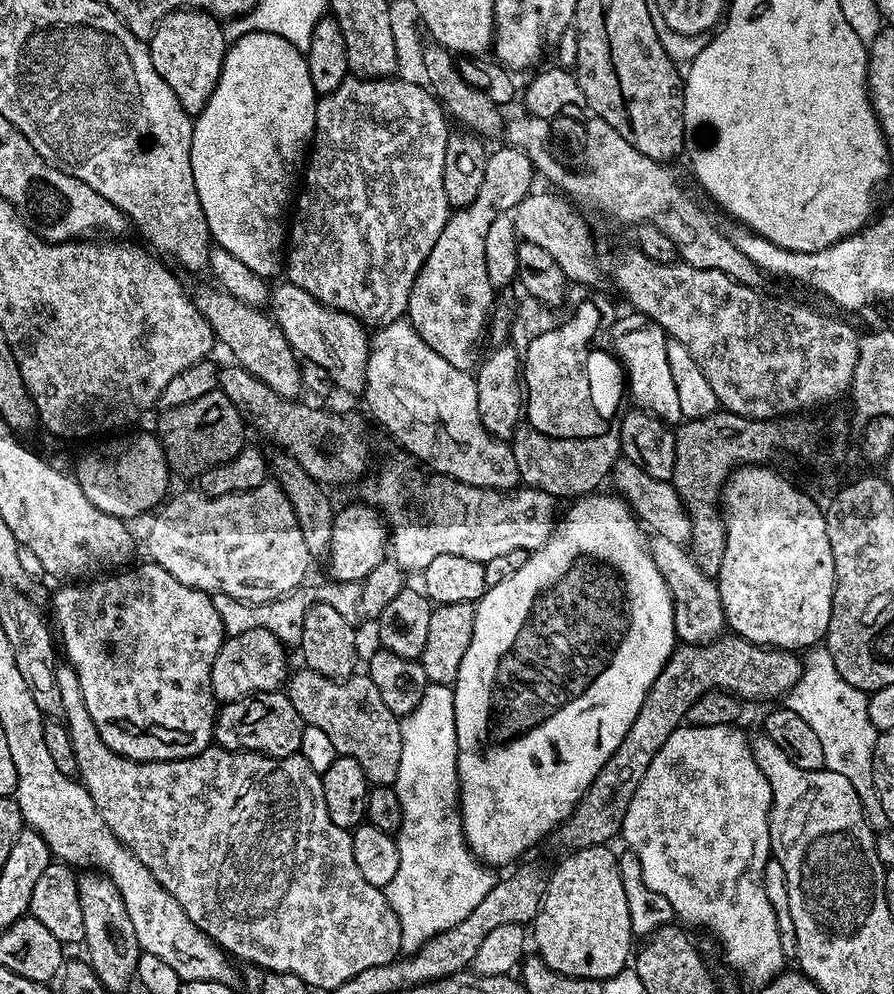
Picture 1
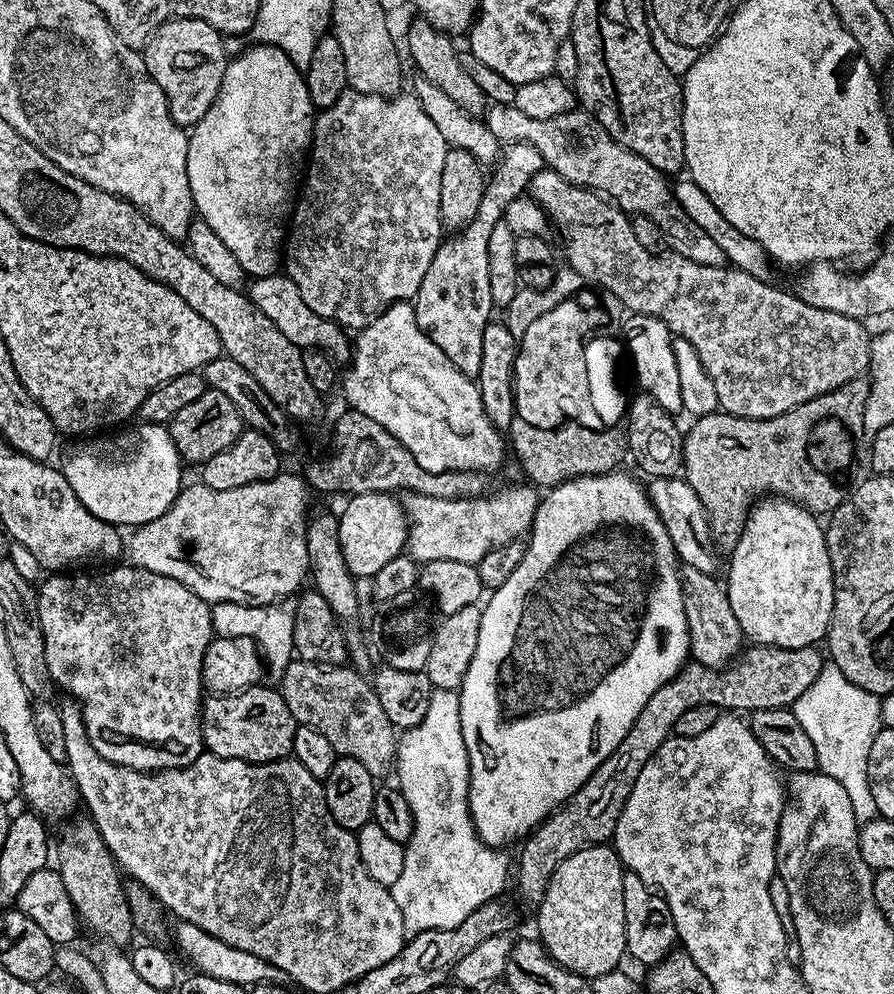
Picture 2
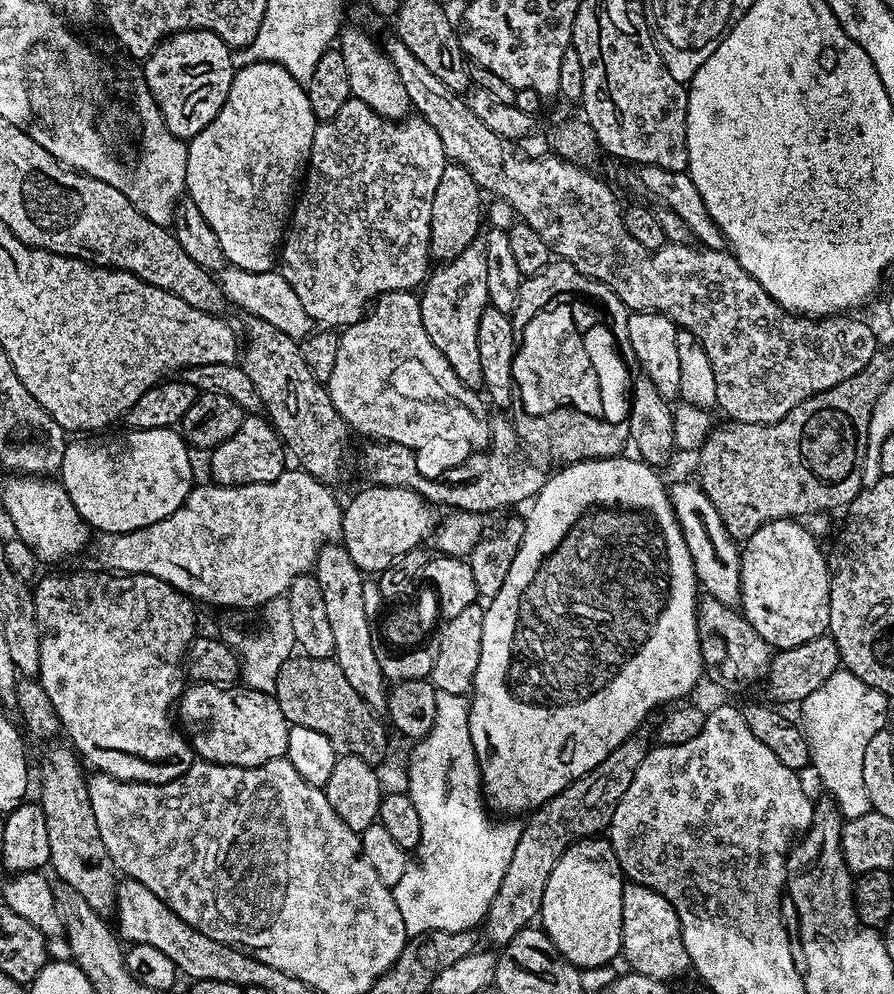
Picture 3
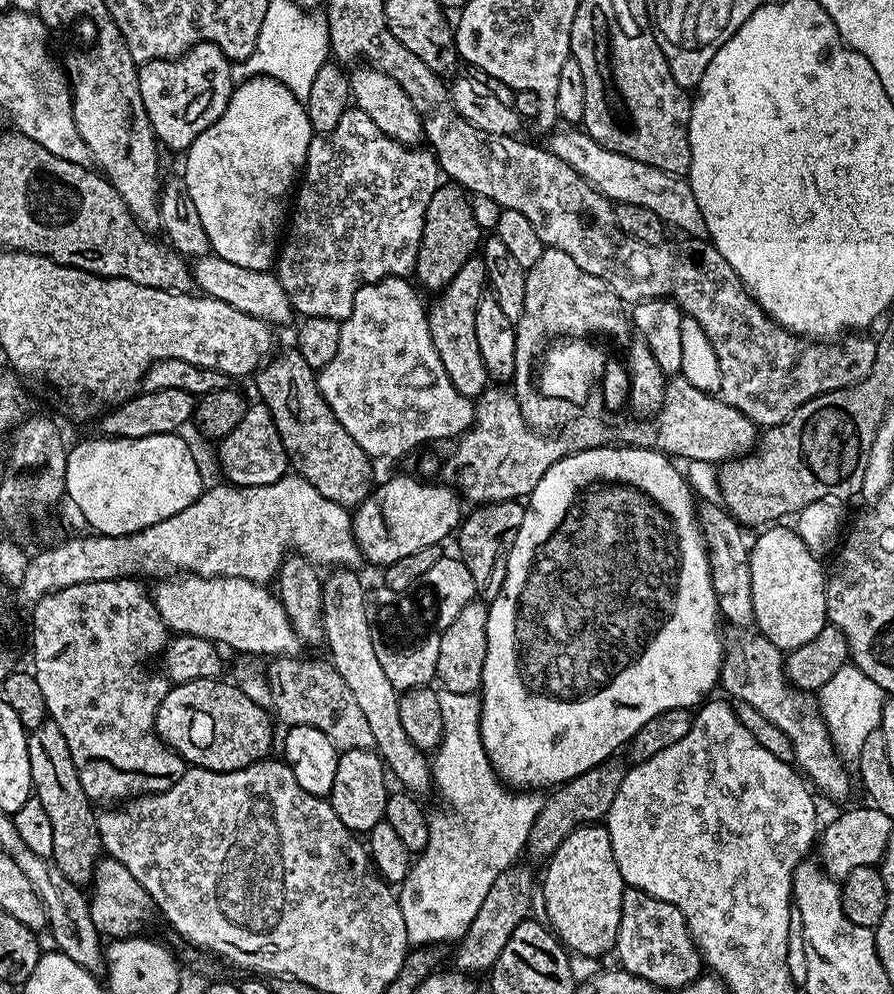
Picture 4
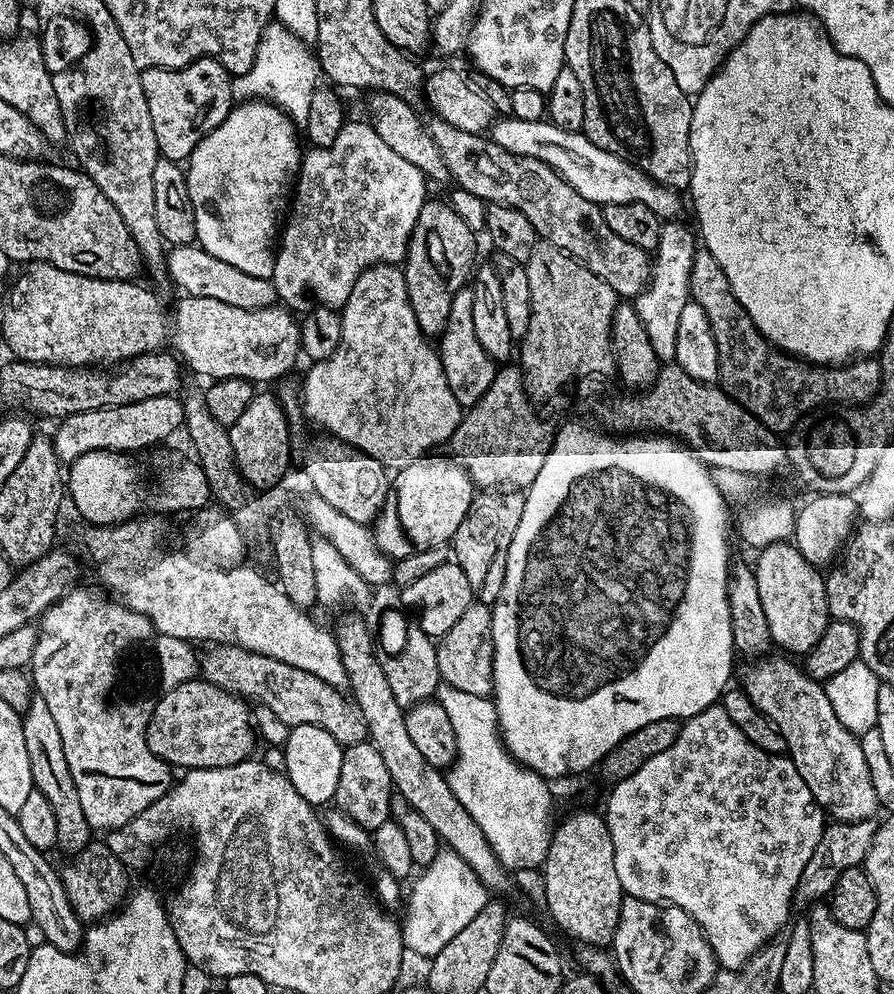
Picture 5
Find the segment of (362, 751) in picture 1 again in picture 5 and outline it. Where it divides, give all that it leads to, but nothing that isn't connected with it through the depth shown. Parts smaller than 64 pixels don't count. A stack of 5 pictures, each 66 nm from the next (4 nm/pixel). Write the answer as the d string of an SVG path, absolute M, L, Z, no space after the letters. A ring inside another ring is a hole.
M233 644L211 645L209 649L206 654L204 652L201 655L200 674L212 685L232 692L243 699L251 700L250 698L252 698L251 701L264 704L270 710L274 710L274 714L278 714L278 718L282 718L282 722L286 722L289 728L306 726L307 724L322 726L322 730L326 730L326 734L334 734L334 738L341 746L362 744L369 739L368 727L362 718L360 709L341 689L330 686L328 682L323 682L322 678L318 678L317 675L310 674L309 671L301 670L296 666L289 666L286 662L279 662L269 656L254 654L253 651Z

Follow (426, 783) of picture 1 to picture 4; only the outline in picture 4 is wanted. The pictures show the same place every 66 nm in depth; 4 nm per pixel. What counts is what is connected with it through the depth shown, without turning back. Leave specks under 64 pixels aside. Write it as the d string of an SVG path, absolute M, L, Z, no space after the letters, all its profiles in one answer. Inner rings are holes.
M440 690L438 706L442 706L444 737L440 739L440 746L430 760L432 779L435 791L440 791L441 798L460 819L460 824L444 824L442 817L433 815L428 822L428 841L424 851L415 857L412 869L408 871L403 884L399 885L400 909L406 922L408 942L412 946L440 946L443 945L443 940L456 942L466 934L470 922L474 922L474 914L478 914L478 909L490 891L490 886L494 886L494 878L513 867L520 855L525 855L530 828L534 826L534 818L538 818L542 803L535 791L509 790L493 770L480 737L479 695Z

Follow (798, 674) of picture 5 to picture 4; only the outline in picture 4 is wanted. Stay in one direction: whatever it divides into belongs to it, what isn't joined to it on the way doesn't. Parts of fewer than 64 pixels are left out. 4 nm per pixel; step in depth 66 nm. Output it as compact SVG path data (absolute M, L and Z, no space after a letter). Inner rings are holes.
M729 627L727 631L722 636L724 660L720 663L719 687L725 688L729 692L727 695L733 701L750 702L750 706L754 706L754 710L758 710L758 714L770 718L770 722L774 722L774 726L778 726L786 734L786 738L790 738L790 744L794 746L795 767L807 777L811 787L821 797L824 795L829 796L832 800L846 799L852 792L854 780L853 777L852 780L848 777L848 772L844 769L845 761L836 753L836 747L832 744L832 735L828 732L828 727L824 724L820 713L817 697L810 692L801 692L800 689L793 688L789 684L788 675L784 673L785 653L778 646L774 646L774 642L770 642L766 637L746 628Z

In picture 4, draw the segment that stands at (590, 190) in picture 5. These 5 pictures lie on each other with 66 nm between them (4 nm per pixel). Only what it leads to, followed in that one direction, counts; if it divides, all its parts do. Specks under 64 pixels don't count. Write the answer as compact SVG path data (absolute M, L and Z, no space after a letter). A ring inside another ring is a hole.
M556 130L547 137L547 151L562 158L562 162L566 162L579 176L586 178L586 182L594 185L605 198L616 204L646 206L646 210L654 210L654 214L662 218L665 226L685 232L688 238L707 237L702 210L698 210L694 190L683 175L663 172L654 166L646 166L646 162L634 162L634 158L626 158L626 154L614 154L614 150L606 150L601 144L591 140L583 130L564 131L568 132Z

